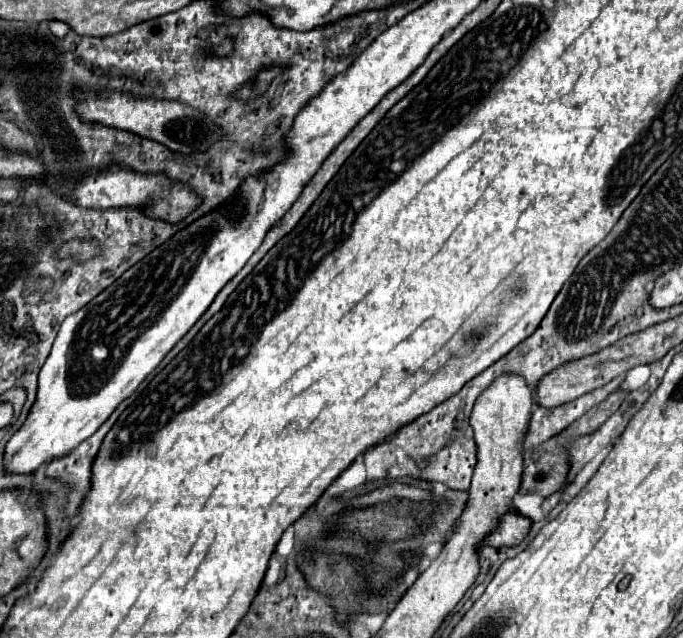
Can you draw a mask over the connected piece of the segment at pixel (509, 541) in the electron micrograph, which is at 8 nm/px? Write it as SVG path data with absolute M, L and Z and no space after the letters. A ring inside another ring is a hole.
M515 512L505 514L501 518L501 522L499 522L499 528L485 540L485 544L495 546L495 548L515 546L515 544L519 544L527 536L529 526L531 526L531 520L525 518L525 516L519 516Z

